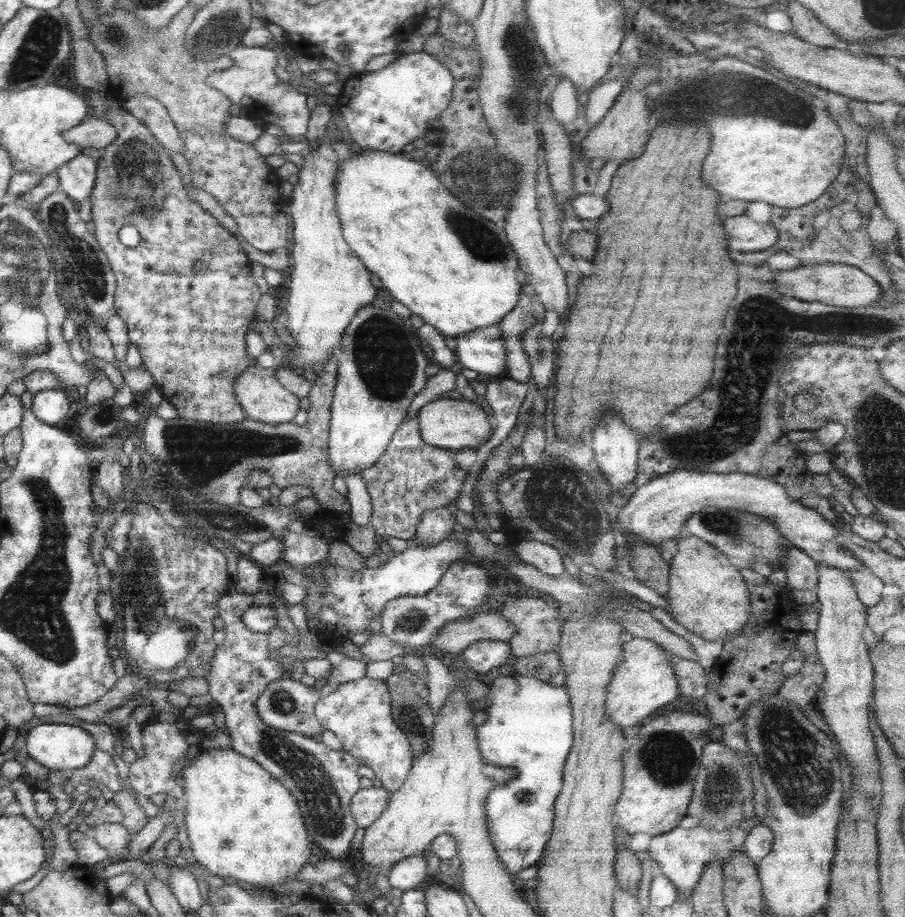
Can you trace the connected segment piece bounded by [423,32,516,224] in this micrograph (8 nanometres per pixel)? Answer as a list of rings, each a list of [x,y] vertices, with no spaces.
[[[438,32],[432,33],[425,41],[423,51],[431,54],[442,66],[448,67],[454,80],[452,99],[438,117],[438,126],[444,126],[442,132],[460,132],[444,134],[444,144],[452,148],[467,148],[462,152],[440,152],[438,160],[432,163],[434,174],[440,182],[460,199],[464,206],[476,211],[480,217],[494,223],[504,224],[504,218],[510,210],[512,196],[516,192],[516,165],[514,161],[500,155],[496,137],[488,127],[484,111],[480,107],[478,90],[481,82],[482,59],[478,51],[448,41]]]

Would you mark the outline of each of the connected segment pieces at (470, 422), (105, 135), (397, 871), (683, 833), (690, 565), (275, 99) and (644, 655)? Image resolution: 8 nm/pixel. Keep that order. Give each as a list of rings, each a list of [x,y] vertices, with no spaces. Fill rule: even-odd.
[[[442,396],[435,402],[430,402],[418,413],[418,426],[421,437],[430,446],[437,446],[455,453],[464,449],[477,448],[484,444],[492,432],[493,419],[482,403],[474,404],[464,400],[453,400]]]
[[[88,116],[63,135],[68,143],[74,143],[80,148],[102,149],[114,142],[116,128],[104,118]]]
[[[424,854],[406,857],[392,865],[388,871],[388,883],[398,890],[408,891],[424,881],[427,875],[428,862]]]
[[[755,815],[752,819],[745,819],[738,822],[738,826],[730,826],[723,831],[715,831],[701,825],[691,828],[678,826],[667,833],[650,837],[646,851],[650,859],[658,864],[662,874],[674,884],[677,896],[686,900],[691,897],[708,862],[717,859],[723,865],[732,856],[734,850],[742,852],[744,850],[742,844],[744,844],[748,831],[758,824],[761,823]]]
[[[689,535],[686,538],[683,536],[678,538],[676,552],[669,562],[668,584],[670,587],[668,587],[665,599],[670,604],[668,606],[670,608],[669,615],[680,626],[684,626],[688,632],[692,632],[704,640],[712,642],[712,640],[726,638],[728,634],[740,630],[749,621],[750,593],[748,593],[748,584],[740,574],[739,568],[732,565],[727,556],[704,540]]]
[[[242,44],[234,47],[226,57],[232,58],[232,66],[218,70],[208,77],[207,82],[228,97],[232,104],[249,106],[258,104],[270,111],[270,122],[286,126],[282,132],[290,137],[306,134],[311,117],[310,108],[306,105],[306,94],[296,87],[288,87],[275,74],[277,64],[276,52],[264,47],[247,47]]]
[[[632,637],[622,643],[622,662],[616,666],[606,691],[605,710],[608,719],[624,730],[656,713],[677,696],[678,679],[666,651],[652,640]]]

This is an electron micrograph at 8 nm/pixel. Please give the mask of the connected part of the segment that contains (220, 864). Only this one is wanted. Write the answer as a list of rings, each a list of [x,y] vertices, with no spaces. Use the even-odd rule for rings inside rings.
[[[231,748],[201,751],[200,756],[180,772],[184,778],[186,832],[196,862],[209,874],[234,878],[253,890],[257,886],[272,891],[272,886],[293,880],[309,863],[313,845],[294,795],[256,762]]]

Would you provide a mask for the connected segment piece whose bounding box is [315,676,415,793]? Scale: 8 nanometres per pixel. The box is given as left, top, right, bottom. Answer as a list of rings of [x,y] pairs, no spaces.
[[[365,676],[338,685],[336,690],[316,702],[315,717],[323,730],[336,734],[343,752],[374,771],[382,788],[391,793],[400,789],[408,777],[415,755],[407,734],[394,722],[392,696],[385,681]]]

